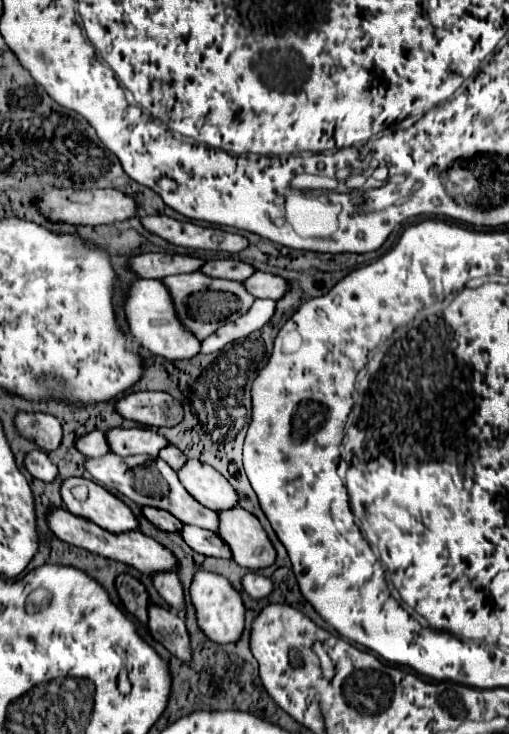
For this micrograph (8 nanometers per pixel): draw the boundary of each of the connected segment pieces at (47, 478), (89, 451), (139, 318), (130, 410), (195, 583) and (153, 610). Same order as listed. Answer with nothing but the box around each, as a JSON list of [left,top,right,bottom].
[[24,450,58,482],[76,430,108,458],[122,280,200,360],[114,392,182,426],[190,570,244,644],[148,602,190,660]]

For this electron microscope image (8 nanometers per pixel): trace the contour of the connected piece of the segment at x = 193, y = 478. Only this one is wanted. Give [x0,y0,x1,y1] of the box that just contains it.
[176,460,238,510]

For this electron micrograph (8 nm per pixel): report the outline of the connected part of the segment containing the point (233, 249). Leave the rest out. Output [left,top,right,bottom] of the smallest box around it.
[142,216,248,254]

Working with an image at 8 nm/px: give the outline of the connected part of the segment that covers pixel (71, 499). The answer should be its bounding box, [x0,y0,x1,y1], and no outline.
[60,478,138,534]

